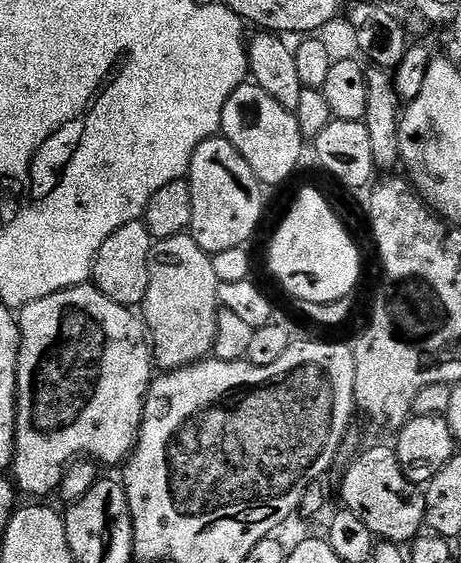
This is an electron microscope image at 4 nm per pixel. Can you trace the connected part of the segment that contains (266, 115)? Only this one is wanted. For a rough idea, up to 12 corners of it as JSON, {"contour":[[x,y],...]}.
{"contour":[[250,80],[220,134],[266,188],[288,181],[304,139],[294,111]]}

